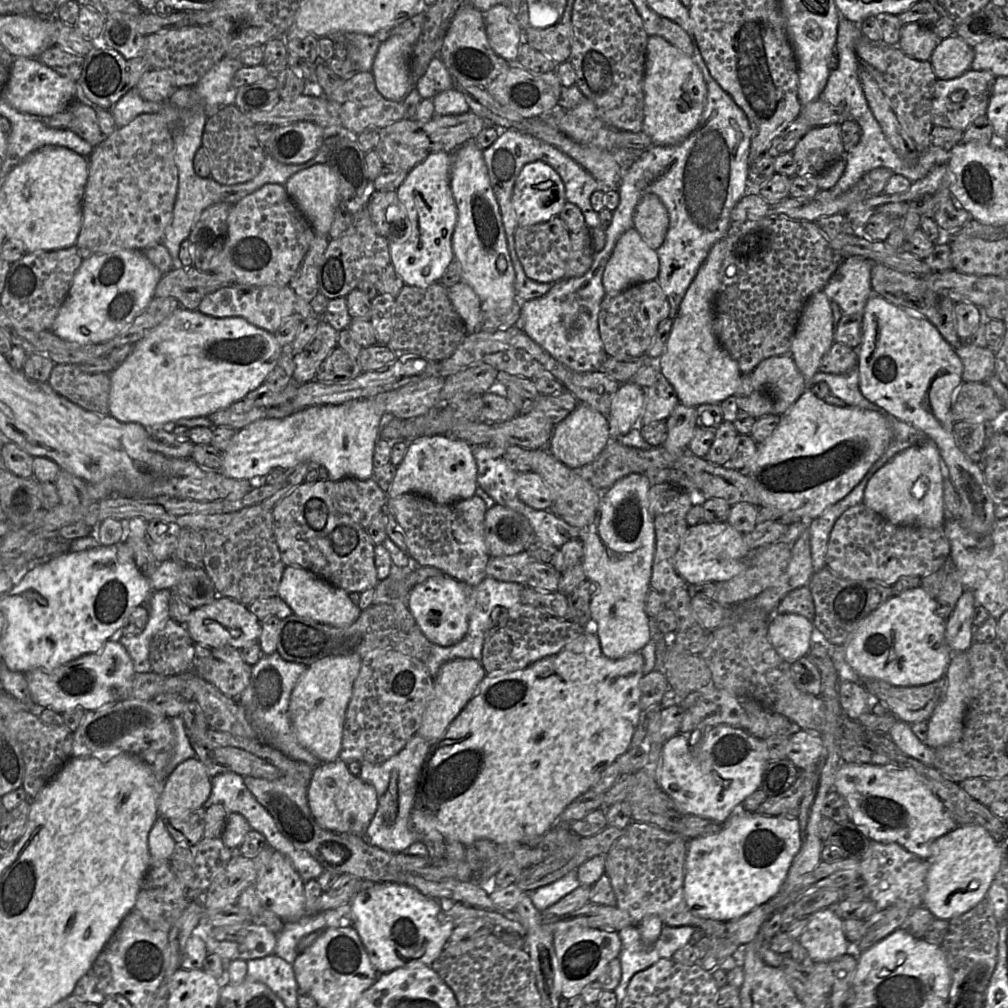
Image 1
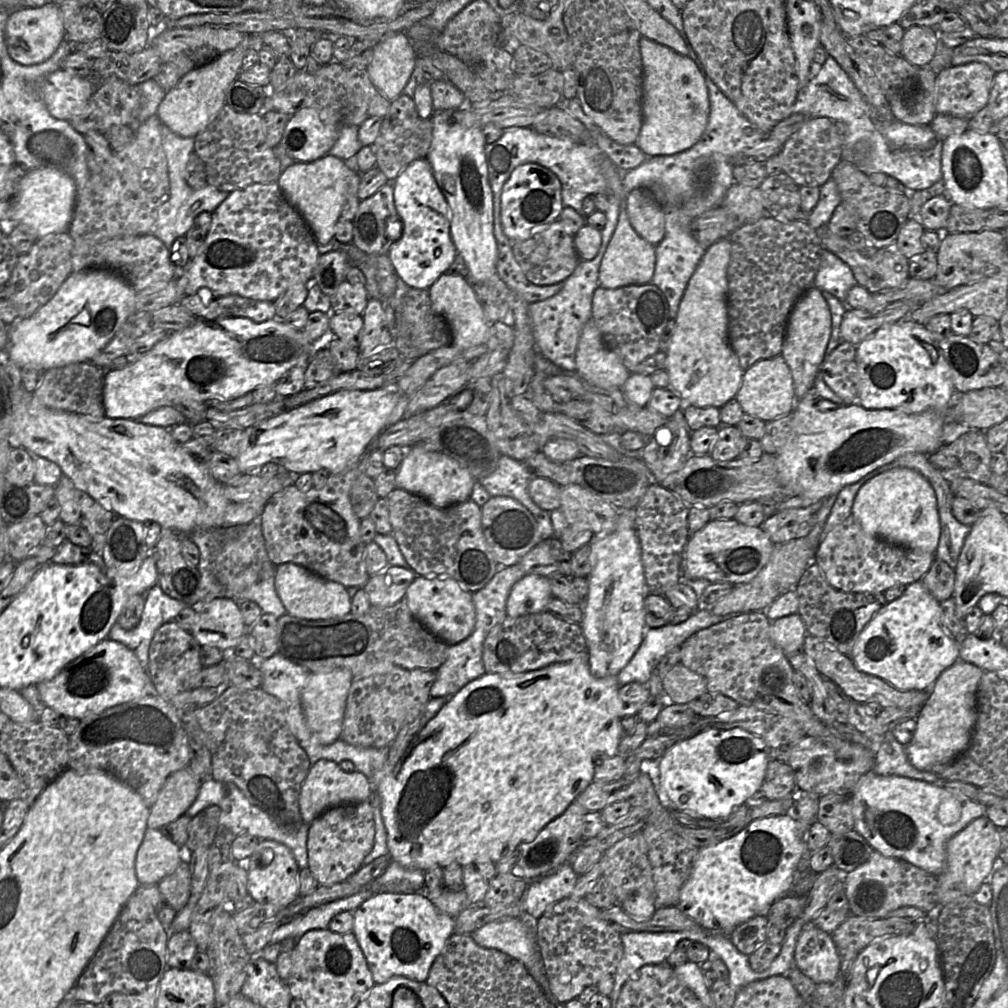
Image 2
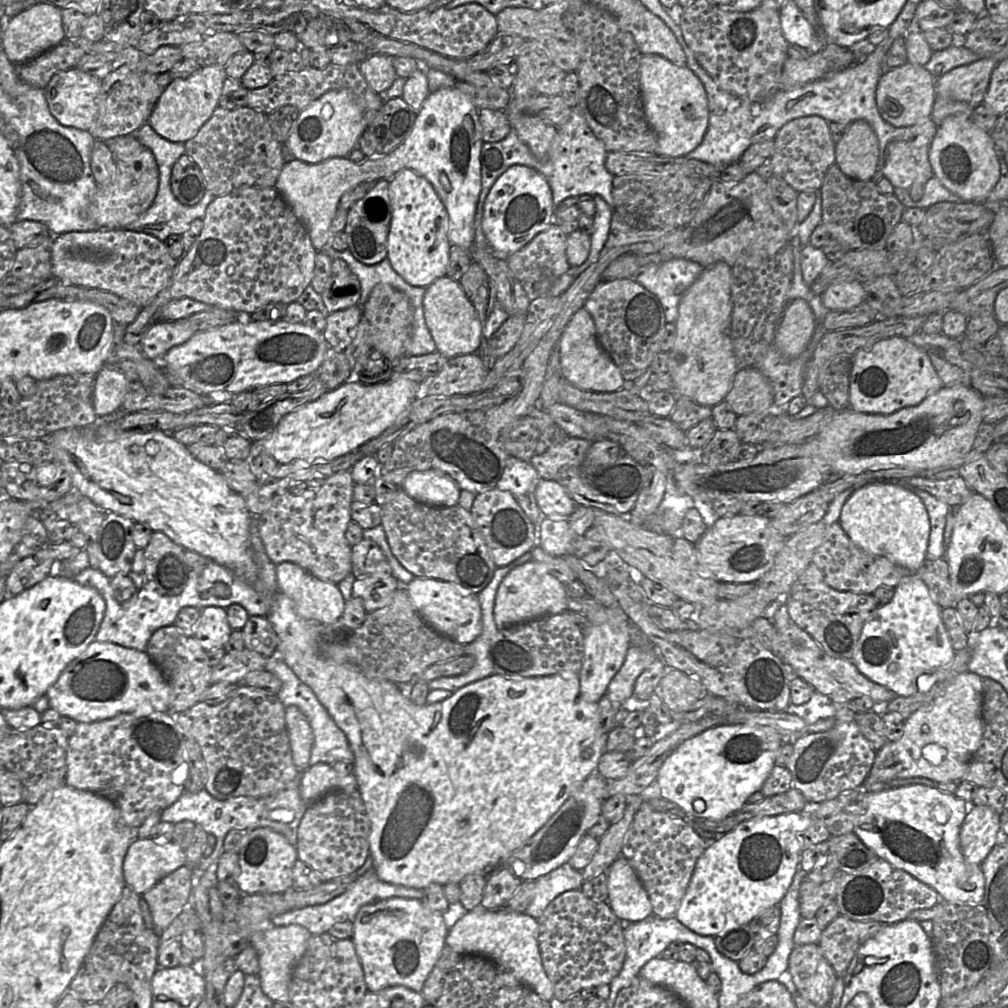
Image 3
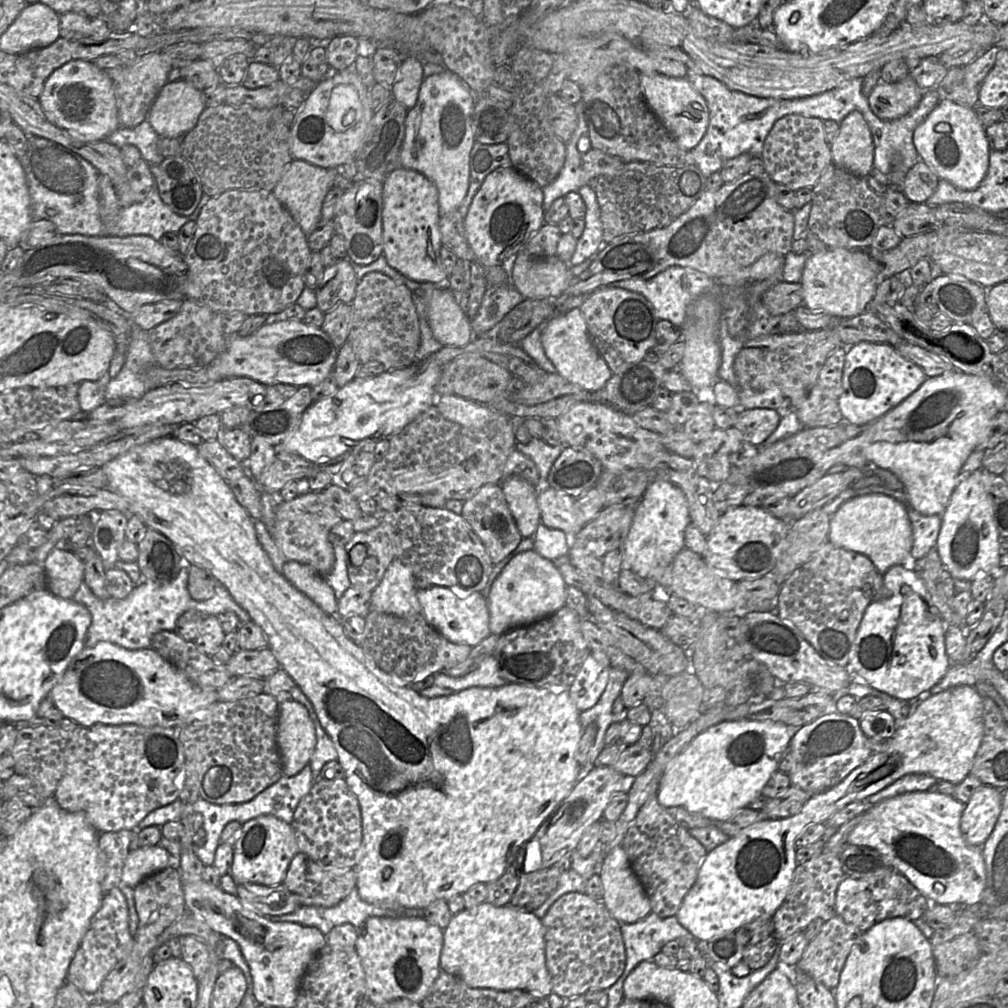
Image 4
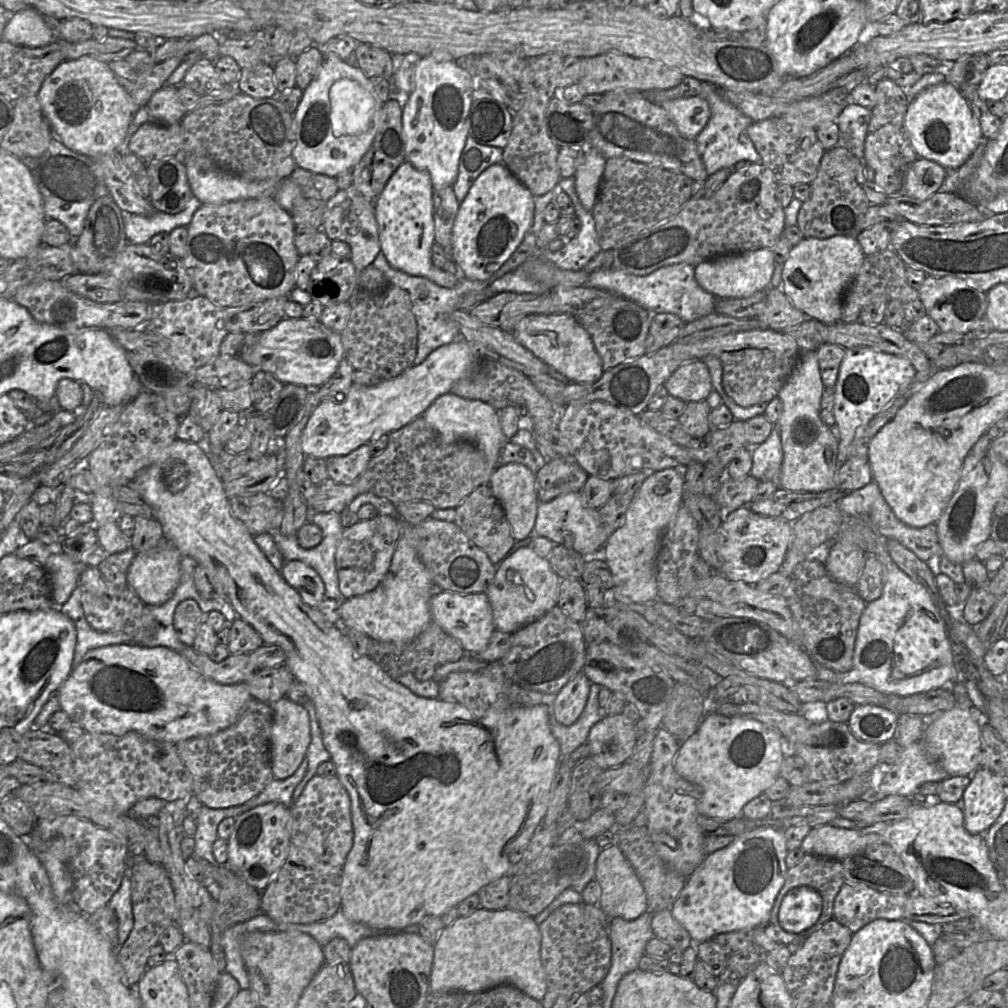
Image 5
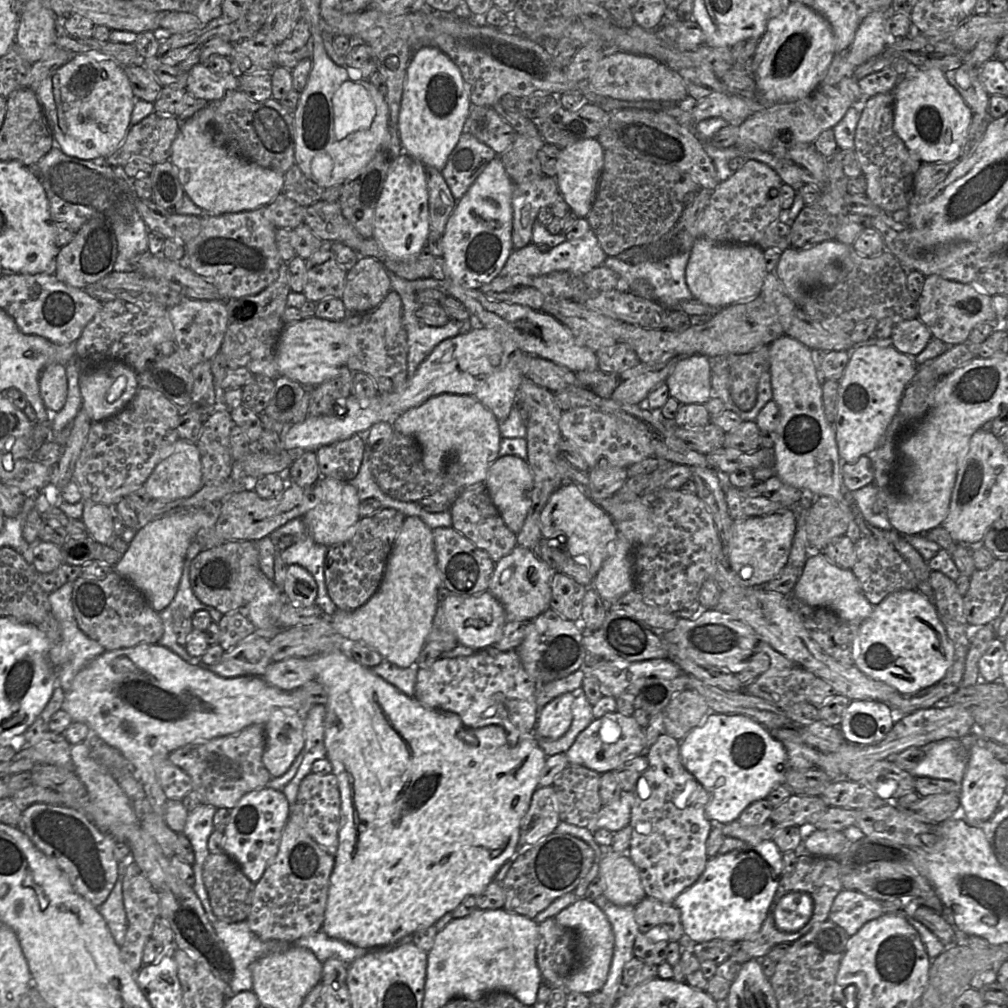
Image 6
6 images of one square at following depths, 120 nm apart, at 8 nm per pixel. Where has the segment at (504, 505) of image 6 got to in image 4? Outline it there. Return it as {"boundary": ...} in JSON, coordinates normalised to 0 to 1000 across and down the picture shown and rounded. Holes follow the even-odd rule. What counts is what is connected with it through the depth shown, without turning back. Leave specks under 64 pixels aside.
{"boundary":[[[514,472],[498,476],[496,481],[517,532],[519,534],[529,533],[537,519],[536,506],[533,499],[535,485]]]}

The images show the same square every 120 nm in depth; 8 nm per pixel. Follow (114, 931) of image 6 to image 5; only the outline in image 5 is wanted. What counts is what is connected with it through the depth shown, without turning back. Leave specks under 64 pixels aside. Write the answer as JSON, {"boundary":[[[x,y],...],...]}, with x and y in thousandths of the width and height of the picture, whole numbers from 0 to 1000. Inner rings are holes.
{"boundary":[[[123,868],[107,899],[113,903],[117,912],[117,934],[120,938],[126,934],[133,919],[129,869]]]}

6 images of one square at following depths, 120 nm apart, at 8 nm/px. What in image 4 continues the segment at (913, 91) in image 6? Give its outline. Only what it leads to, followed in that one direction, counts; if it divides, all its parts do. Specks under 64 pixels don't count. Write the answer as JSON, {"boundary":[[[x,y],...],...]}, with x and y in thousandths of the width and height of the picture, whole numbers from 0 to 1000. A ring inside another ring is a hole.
{"boundary":[[[933,99],[928,108],[910,125],[907,144],[920,164],[933,176],[954,188],[968,188],[981,167],[982,145],[976,124],[966,107],[943,99]]]}

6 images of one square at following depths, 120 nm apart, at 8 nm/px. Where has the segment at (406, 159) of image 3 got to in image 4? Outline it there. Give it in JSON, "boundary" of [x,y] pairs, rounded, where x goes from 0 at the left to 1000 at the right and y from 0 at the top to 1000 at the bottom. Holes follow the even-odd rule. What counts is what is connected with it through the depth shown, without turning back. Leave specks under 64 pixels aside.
{"boundary":[[[440,69],[421,77],[413,104],[405,109],[403,130],[396,154],[396,165],[411,168],[425,176],[436,192],[438,214],[453,209],[465,187],[466,152],[471,142],[467,117],[471,105],[471,93],[452,73]],[[290,159],[270,191],[295,219],[301,230],[306,234],[318,218],[319,203],[322,194],[330,186],[335,167],[318,167],[301,159]]]}

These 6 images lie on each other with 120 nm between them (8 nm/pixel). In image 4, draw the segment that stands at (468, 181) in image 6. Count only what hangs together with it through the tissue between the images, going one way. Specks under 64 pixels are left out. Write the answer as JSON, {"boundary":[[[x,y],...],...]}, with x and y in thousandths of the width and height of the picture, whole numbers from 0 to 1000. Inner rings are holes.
{"boundary":[[[471,140],[466,152],[466,182],[463,192],[454,207],[459,217],[463,214],[469,196],[481,177],[495,166],[507,165],[503,141],[480,144]]]}

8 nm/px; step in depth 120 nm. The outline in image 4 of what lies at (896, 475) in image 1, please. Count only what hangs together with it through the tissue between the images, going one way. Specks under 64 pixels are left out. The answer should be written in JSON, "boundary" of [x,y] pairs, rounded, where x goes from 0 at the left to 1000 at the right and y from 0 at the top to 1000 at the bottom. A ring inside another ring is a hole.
{"boundary":[[[877,490],[848,493],[833,502],[824,512],[821,537],[827,542],[860,552],[874,568],[903,556],[906,527],[900,503]]]}

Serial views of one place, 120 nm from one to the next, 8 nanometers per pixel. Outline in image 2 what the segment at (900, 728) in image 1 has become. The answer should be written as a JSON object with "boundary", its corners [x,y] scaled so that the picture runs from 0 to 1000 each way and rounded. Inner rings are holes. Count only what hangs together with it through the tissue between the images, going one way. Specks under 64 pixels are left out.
{"boundary":[[[879,726],[869,747],[866,765],[874,770],[894,770],[928,778],[932,768],[909,763],[901,754],[899,741]]]}

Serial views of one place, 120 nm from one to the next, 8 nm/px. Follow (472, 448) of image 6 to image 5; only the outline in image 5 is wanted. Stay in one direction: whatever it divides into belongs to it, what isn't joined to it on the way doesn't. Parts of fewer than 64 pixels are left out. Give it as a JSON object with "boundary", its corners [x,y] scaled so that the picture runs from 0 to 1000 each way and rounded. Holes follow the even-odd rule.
{"boundary":[[[447,389],[436,393],[418,412],[436,431],[442,440],[463,438],[471,440],[486,457],[488,463],[495,461],[496,450],[502,434],[497,426],[495,409],[484,400],[477,397],[466,397],[455,394]]]}

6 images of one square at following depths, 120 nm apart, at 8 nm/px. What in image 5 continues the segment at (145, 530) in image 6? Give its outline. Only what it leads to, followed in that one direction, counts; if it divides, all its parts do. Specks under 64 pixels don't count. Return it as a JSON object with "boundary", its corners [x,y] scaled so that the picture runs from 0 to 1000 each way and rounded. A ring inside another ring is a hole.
{"boundary":[[[163,536],[155,543],[136,548],[125,569],[126,580],[145,600],[160,600],[168,595],[179,574],[180,550]]]}

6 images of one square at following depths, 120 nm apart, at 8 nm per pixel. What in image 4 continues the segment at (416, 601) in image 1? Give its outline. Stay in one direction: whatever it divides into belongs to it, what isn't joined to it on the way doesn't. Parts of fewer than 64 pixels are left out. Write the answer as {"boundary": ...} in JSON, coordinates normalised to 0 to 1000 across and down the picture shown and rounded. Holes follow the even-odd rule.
{"boundary":[[[430,580],[424,584],[415,584],[414,593],[422,615],[446,637],[469,643],[488,629],[485,622],[483,593],[477,587],[459,592],[454,585]]]}

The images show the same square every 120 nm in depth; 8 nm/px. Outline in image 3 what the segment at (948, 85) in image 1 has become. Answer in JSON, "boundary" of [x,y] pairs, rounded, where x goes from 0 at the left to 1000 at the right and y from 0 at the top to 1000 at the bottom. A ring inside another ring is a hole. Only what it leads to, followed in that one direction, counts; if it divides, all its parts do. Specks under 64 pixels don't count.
{"boundary":[[[975,57],[944,68],[929,80],[930,94],[958,101],[968,107],[976,101],[989,63],[984,57]]]}

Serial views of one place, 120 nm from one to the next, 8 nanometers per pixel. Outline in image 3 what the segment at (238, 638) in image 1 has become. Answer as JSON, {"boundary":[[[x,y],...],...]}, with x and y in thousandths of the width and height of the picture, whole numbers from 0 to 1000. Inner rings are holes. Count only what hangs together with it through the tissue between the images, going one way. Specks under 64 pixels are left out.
{"boundary":[[[206,601],[199,605],[191,633],[201,645],[221,643],[230,625],[225,617],[224,604]]]}

